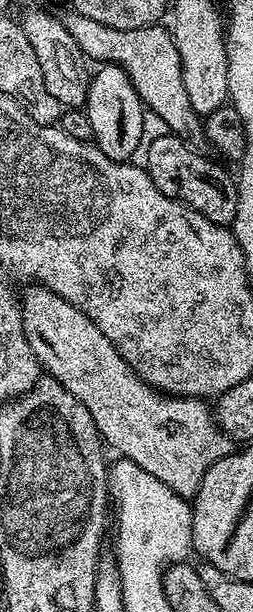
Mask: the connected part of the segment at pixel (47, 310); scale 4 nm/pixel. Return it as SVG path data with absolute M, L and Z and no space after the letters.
M39 285L29 286L25 291L28 292L25 295L23 292L20 299L22 329L41 368L66 390L74 393L86 409L90 409L90 417L94 417L101 440L111 450L113 447L117 456L134 461L134 465L142 465L146 473L170 485L174 493L183 497L195 496L210 465L231 455L234 450L233 440L217 428L213 408L203 399L166 395L151 387L145 379L138 377L134 368L120 356L118 349L114 349L110 337L106 337L106 333L102 333L102 329L98 329L98 325L94 325L82 309L70 305L70 301L58 297L58 293Z

